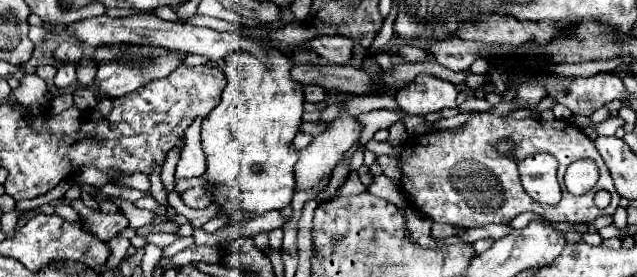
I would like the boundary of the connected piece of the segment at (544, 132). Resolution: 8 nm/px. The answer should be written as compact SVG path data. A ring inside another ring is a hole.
M472 111L470 121L456 129L432 131L408 139L402 145L400 169L400 189L406 195L410 207L428 215L432 221L448 223L458 229L484 227L488 223L510 223L516 215L524 211L534 211L550 221L588 223L600 215L612 215L620 201L610 171L600 157L594 141L574 125L570 131L566 121L549 123L532 117L516 121L502 115ZM502 139L510 139L514 143L514 149L508 155L502 155L496 149L498 141ZM542 151L554 155L558 161L557 178L561 179L562 187L562 199L558 205L542 205L528 197L518 177L516 159ZM580 157L590 157L596 161L600 169L600 179L588 193L574 197L564 185L564 175L566 167ZM599 190L606 190L612 195L612 201L606 209L598 209L594 205L594 193Z

